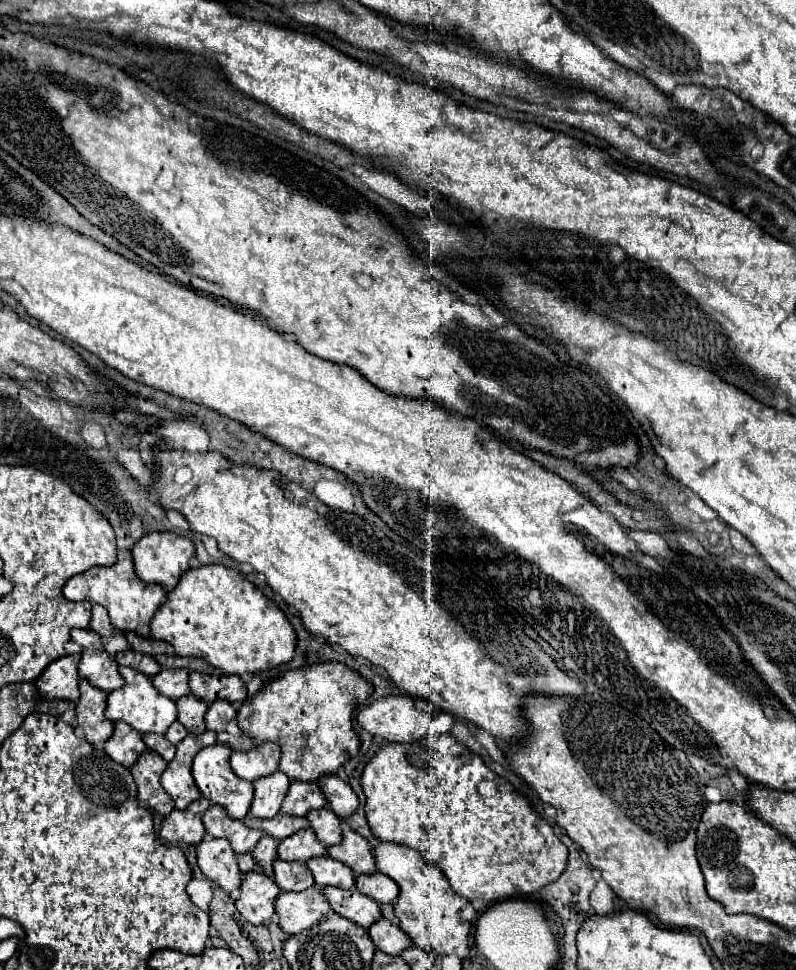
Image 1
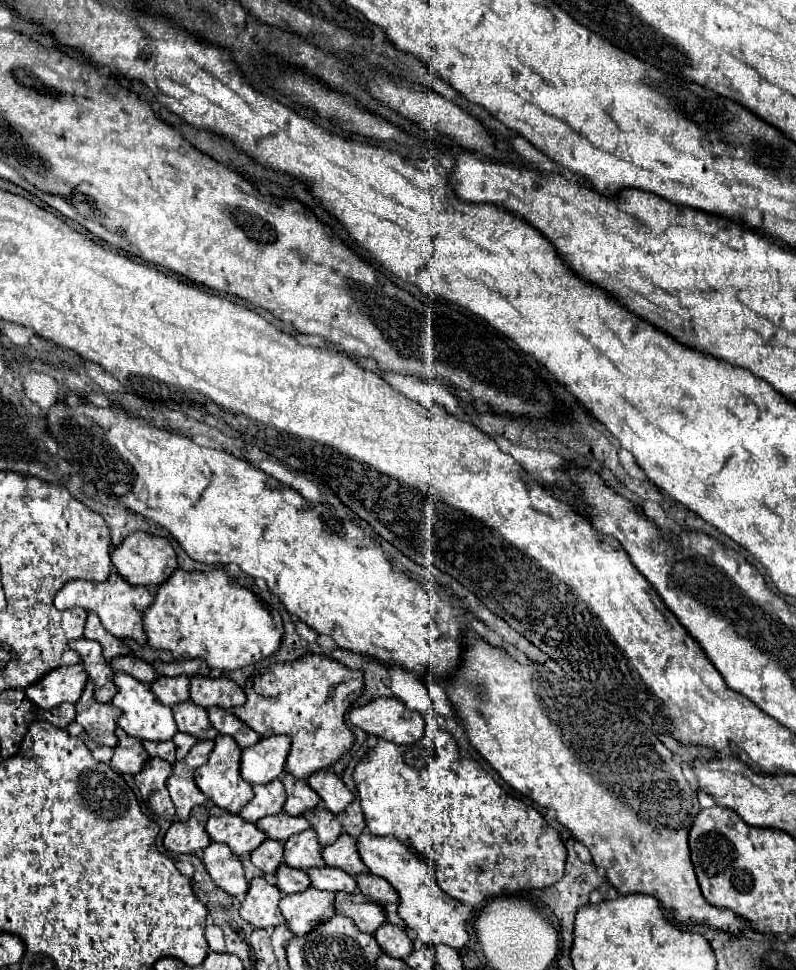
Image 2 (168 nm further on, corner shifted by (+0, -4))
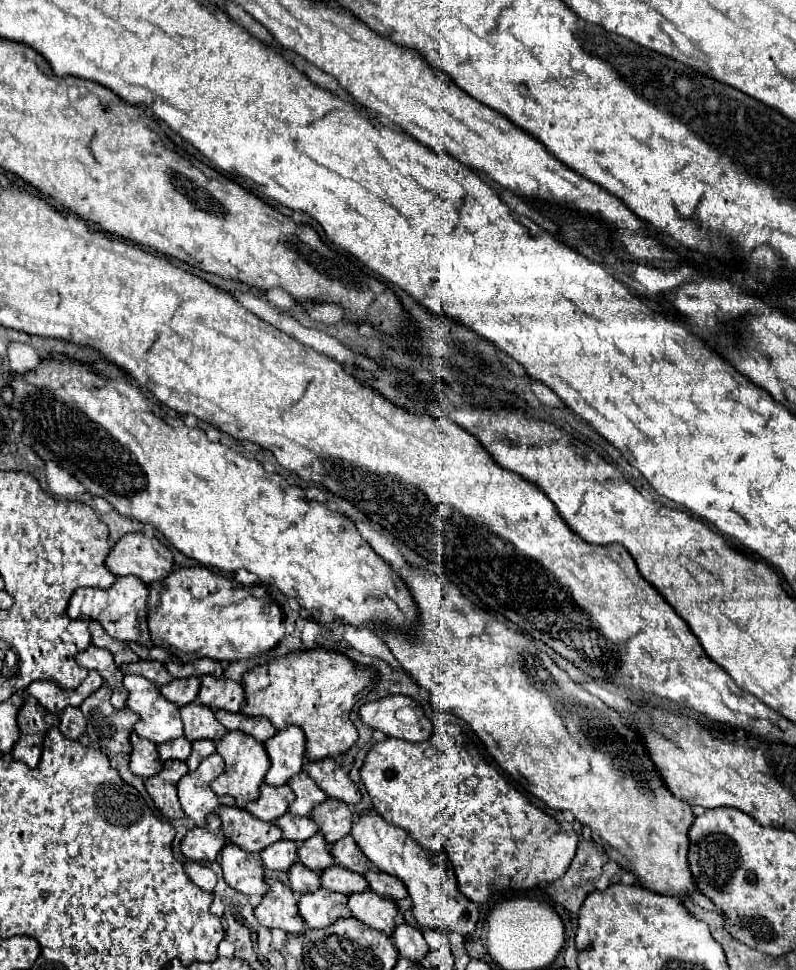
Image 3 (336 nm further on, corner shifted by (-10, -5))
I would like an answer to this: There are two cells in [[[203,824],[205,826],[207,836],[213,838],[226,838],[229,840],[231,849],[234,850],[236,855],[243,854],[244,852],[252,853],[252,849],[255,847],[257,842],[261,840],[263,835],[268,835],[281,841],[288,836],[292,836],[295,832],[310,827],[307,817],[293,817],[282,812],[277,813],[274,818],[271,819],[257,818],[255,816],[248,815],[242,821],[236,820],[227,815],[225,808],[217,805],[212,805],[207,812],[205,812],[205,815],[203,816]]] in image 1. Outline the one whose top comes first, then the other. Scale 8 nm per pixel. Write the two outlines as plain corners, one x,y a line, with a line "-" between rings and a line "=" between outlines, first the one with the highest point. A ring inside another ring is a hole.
212,805
203,816
207,836
226,838
236,855
251,852
264,833
245,826
241,820
230,818
225,808
=
277,813
274,818
264,819
248,815
244,820
245,826
251,829
261,830
264,835
271,836
278,841
292,836
304,828
310,827
307,817
293,817
285,813

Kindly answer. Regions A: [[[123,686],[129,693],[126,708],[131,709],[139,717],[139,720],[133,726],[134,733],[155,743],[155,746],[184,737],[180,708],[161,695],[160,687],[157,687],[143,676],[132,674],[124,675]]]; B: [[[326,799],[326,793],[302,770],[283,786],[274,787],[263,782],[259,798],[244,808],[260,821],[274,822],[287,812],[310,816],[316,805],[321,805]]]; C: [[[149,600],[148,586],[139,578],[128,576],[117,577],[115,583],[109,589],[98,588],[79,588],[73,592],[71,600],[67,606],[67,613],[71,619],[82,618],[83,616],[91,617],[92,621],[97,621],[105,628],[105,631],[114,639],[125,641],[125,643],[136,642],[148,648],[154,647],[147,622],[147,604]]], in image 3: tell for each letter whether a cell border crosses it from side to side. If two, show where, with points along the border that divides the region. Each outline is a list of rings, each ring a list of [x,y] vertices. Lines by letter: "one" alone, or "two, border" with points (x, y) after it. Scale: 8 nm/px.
A: one
B: two, border (288, 783), (288, 786), (294, 793), (294, 798), (288, 807), (289, 811)
C: one

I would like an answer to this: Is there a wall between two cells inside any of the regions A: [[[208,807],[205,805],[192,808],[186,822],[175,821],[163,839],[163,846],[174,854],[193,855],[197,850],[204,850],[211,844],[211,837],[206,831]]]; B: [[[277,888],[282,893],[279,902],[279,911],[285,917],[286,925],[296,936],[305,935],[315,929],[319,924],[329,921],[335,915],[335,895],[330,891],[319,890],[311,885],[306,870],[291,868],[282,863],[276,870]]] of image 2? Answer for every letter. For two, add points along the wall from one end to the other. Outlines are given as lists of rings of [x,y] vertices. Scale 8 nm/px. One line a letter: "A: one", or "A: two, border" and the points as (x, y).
A: one
B: two, border (311, 885), (303, 891), (282, 895)

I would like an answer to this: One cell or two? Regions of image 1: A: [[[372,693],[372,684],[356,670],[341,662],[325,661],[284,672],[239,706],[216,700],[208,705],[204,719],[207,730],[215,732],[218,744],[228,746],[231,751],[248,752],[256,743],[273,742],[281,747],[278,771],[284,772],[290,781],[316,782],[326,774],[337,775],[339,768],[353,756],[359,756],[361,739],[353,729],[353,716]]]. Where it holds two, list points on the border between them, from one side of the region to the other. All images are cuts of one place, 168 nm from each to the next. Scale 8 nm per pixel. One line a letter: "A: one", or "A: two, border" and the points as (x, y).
A: two, border (237, 706), (236, 720), (238, 726), (256, 742)

